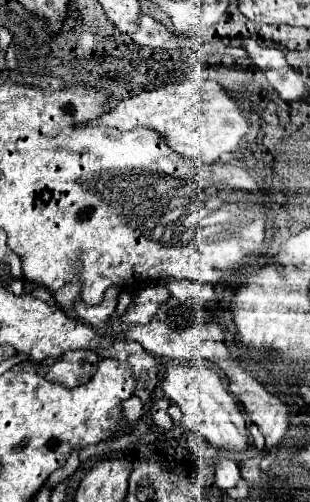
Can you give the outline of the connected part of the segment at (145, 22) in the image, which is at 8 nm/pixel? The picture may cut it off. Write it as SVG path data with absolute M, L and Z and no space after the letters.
M140 16L140 28L132 34L132 40L136 44L144 44L150 48L172 48L172 50L182 50L182 48L190 48L190 40L176 36L172 32L166 30L164 24L156 22L150 16Z

